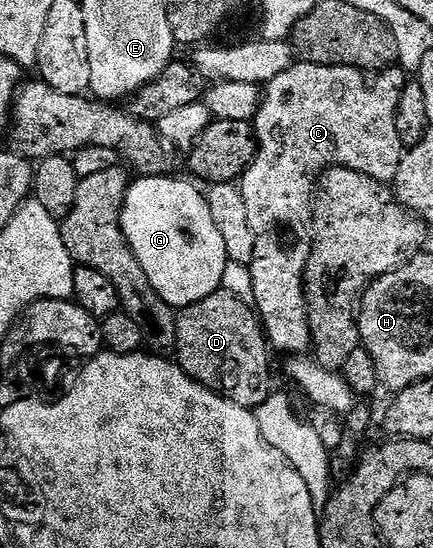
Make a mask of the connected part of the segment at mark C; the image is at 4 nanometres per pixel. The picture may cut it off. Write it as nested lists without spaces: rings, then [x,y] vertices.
[[[302,62],[292,63],[289,70],[277,74],[265,85],[265,91],[262,93],[259,109],[253,121],[255,129],[256,150],[253,162],[241,177],[241,191],[245,198],[245,211],[249,213],[249,230],[253,230],[253,262],[250,264],[251,277],[253,278],[253,307],[261,317],[261,323],[267,338],[267,343],[276,353],[289,352],[288,354],[303,354],[311,348],[311,331],[307,321],[307,303],[303,293],[303,275],[307,259],[311,253],[309,247],[309,229],[311,227],[311,206],[313,203],[313,189],[321,175],[328,166],[337,168],[348,168],[357,170],[374,180],[384,182],[394,181],[397,174],[397,166],[401,166],[401,158],[405,151],[401,142],[401,134],[397,134],[397,102],[401,98],[401,90],[409,82],[408,73],[404,72],[399,66],[392,66],[382,69],[374,75],[368,74],[361,68],[346,68],[345,66],[321,66],[320,64],[305,64]]]

